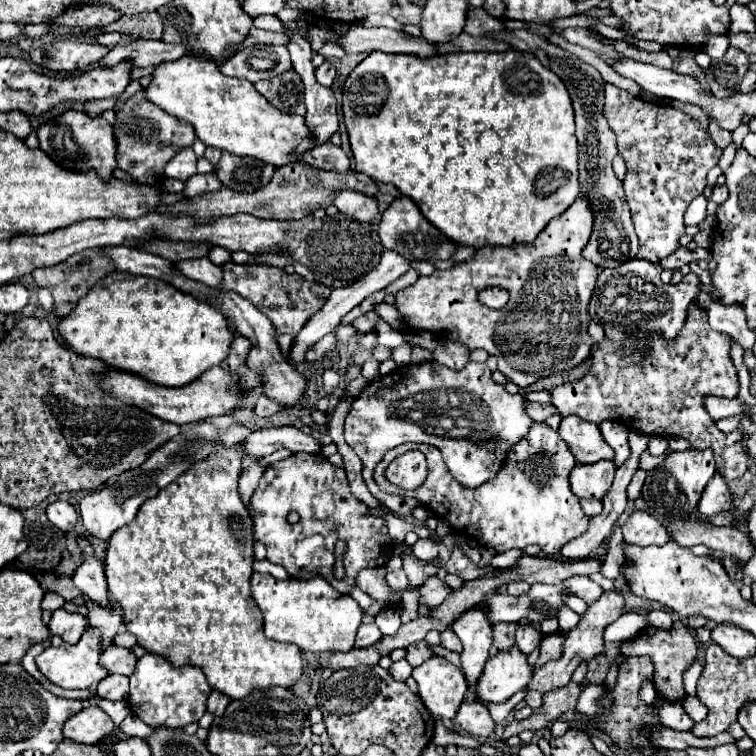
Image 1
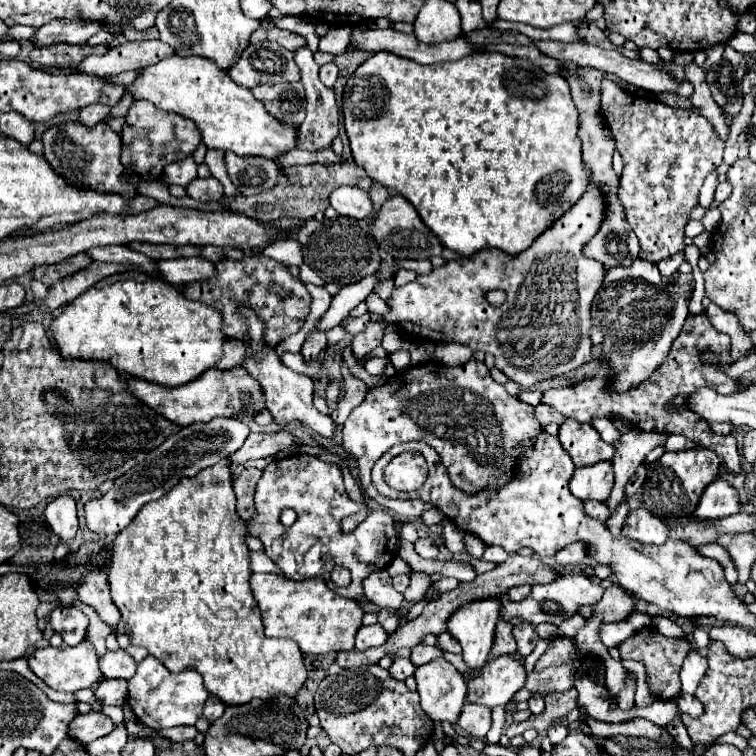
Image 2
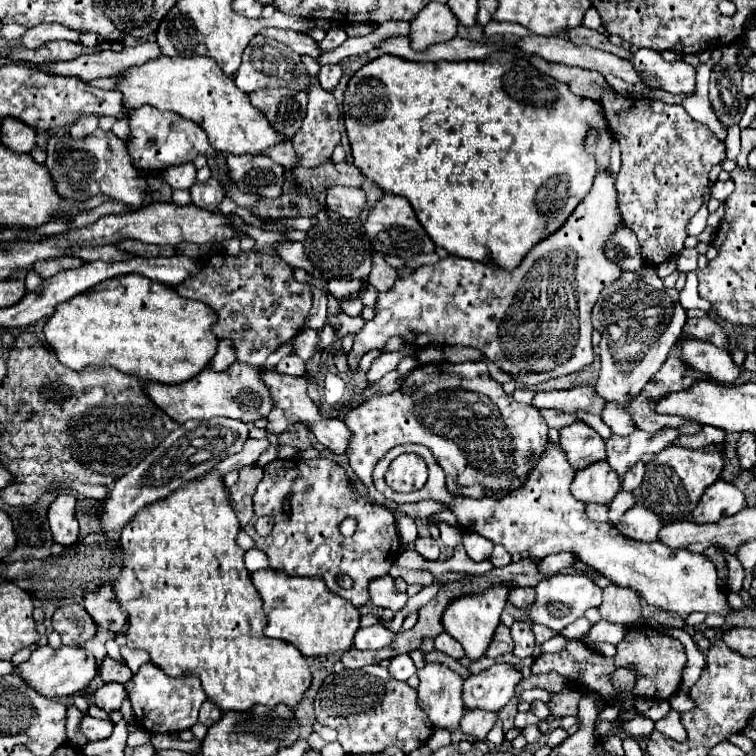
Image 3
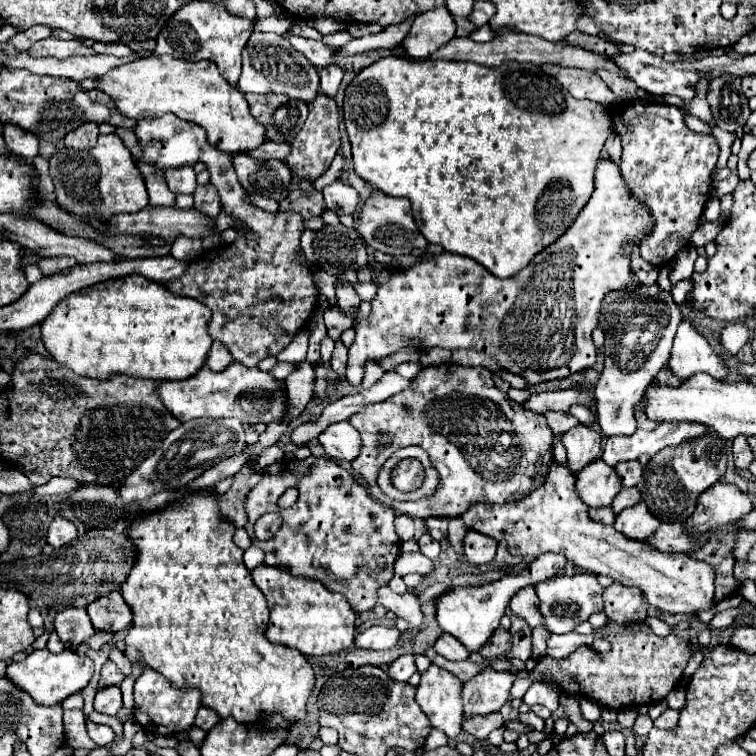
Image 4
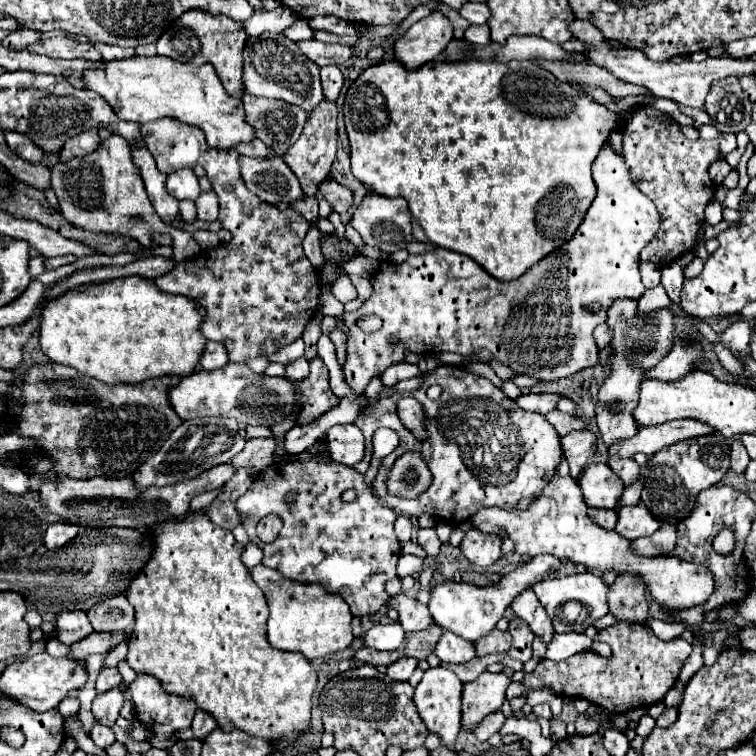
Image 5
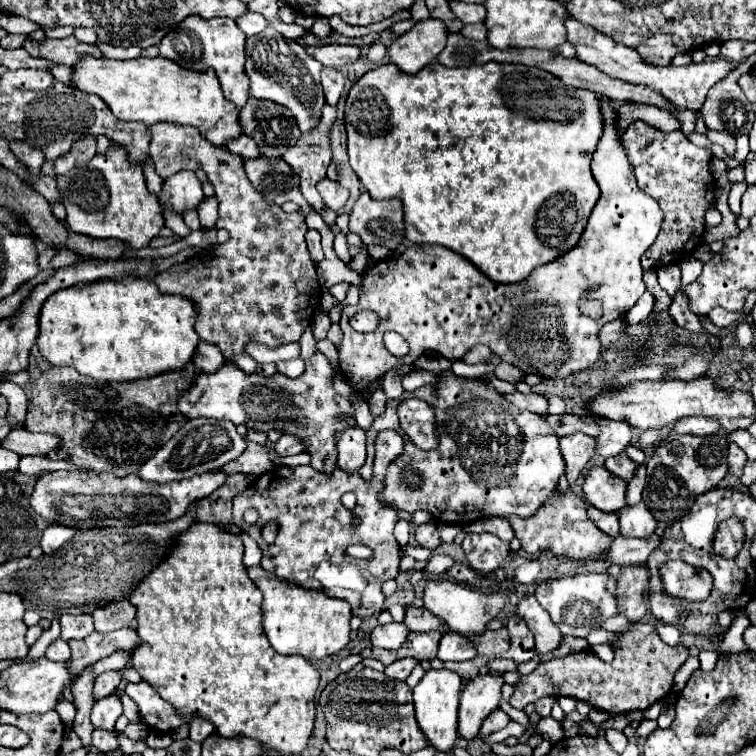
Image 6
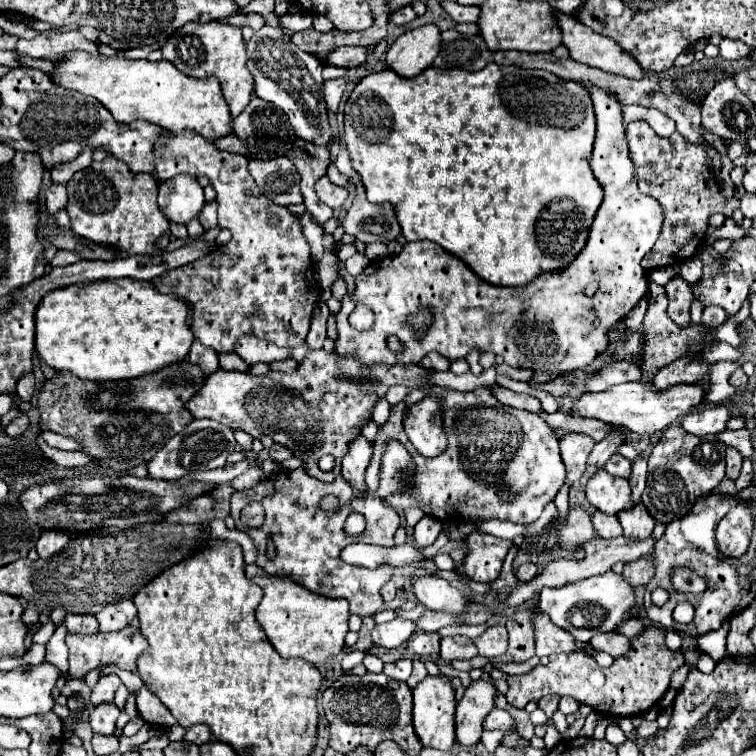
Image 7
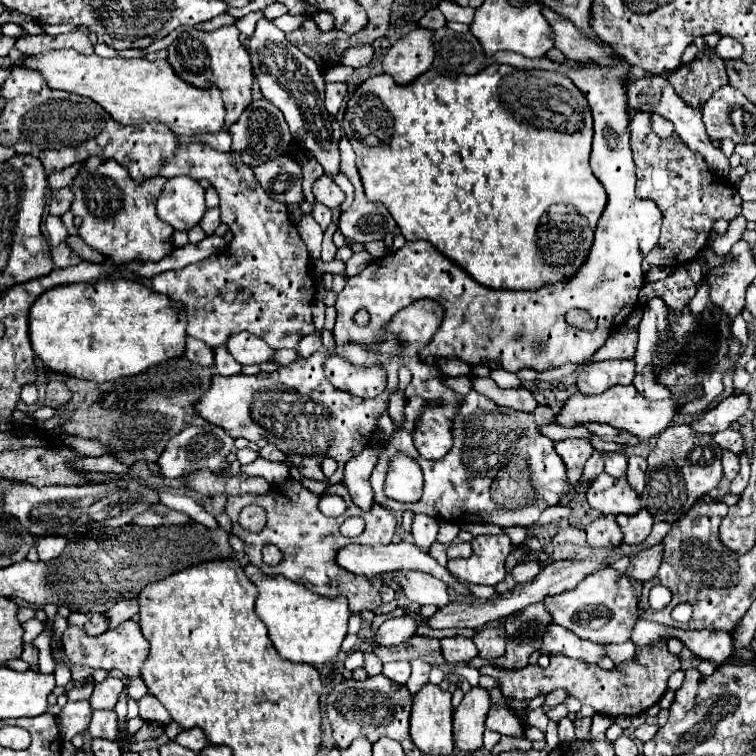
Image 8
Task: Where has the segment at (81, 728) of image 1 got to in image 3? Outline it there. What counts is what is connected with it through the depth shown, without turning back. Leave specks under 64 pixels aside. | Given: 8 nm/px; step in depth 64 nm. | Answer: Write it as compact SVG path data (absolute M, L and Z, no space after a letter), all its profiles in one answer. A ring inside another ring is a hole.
M88 714L82 718L82 732L90 742L106 740L112 734L112 728L114 726L108 720L96 720L96 718L88 716Z

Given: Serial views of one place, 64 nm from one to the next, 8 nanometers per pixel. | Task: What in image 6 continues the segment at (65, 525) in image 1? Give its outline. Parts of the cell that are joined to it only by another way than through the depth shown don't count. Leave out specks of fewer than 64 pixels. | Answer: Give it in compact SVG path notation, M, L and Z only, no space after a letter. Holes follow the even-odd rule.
M50 524L44 534L42 534L42 540L40 540L40 548L44 554L52 554L56 552L60 546L64 546L72 536L76 534L74 528L66 528L66 526L60 526L60 524Z

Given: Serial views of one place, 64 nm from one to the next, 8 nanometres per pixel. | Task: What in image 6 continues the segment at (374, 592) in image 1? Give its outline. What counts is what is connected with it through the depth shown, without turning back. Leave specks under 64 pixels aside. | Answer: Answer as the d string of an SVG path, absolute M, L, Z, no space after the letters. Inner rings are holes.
M406 606L406 620L404 620L404 624L408 624L408 628L412 632L428 632L428 630L438 630L444 624L444 620L440 620L438 616L434 616L426 608Z

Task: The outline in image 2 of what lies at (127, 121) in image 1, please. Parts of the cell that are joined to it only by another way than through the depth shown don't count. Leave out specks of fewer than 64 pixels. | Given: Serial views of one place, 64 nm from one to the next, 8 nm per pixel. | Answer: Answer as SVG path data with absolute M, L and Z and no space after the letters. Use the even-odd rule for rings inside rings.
M138 100L126 114L126 124L122 130L122 164L126 170L144 180L158 180L166 164L192 156L200 142L202 134L192 120L174 112L158 110L154 104Z

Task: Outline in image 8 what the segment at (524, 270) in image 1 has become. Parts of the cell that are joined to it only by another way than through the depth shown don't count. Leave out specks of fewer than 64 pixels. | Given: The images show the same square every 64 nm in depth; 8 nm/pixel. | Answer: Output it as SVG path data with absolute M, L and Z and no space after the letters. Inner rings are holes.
M616 56L614 66L600 66L596 62L574 64L568 78L586 96L594 118L594 142L590 166L600 184L606 188L608 204L600 224L596 228L594 246L584 262L584 268L568 280L568 284L544 286L536 292L524 290L492 290L468 280L456 264L444 260L432 244L406 242L400 250L372 260L358 276L346 280L346 286L336 294L336 344L358 342L368 348L376 348L384 354L400 352L394 336L382 336L384 324L408 304L420 298L434 298L446 309L440 330L420 352L424 360L428 354L460 358L470 366L500 364L508 372L522 368L534 368L544 372L548 368L562 366L566 362L580 364L588 360L610 336L610 332L622 324L638 302L638 292L644 286L644 272L640 268L646 254L656 246L660 236L662 216L652 202L634 196L636 174L630 150L630 114L628 114L628 70L626 58ZM364 308L370 316L366 326L354 322L354 314ZM570 308L584 308L598 322L594 332L582 332L566 324L564 314Z

